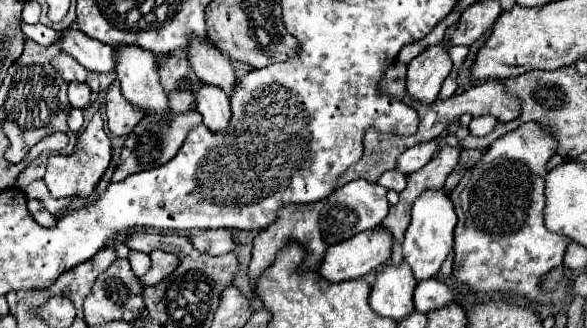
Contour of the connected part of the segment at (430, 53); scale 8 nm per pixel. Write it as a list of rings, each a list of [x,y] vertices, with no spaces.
[[[441,45],[427,47],[421,55],[417,55],[407,67],[407,93],[419,103],[431,105],[445,77],[451,73],[451,59]]]

